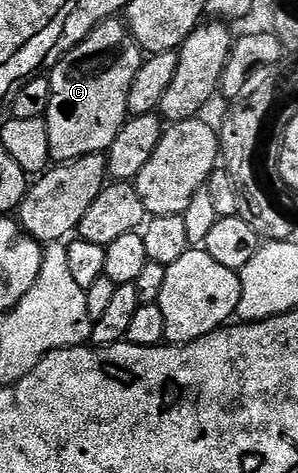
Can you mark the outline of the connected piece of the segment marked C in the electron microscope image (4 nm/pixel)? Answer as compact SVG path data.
M121 18L97 23L55 67L49 68L52 101L44 116L48 125L50 157L55 164L68 163L85 155L109 152L116 133L128 118L128 89L140 73L144 52Z

